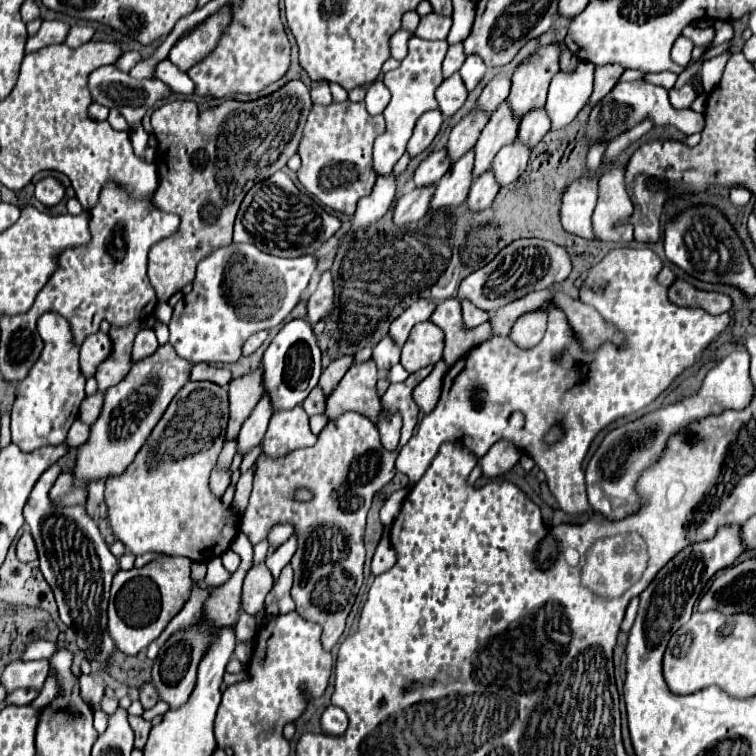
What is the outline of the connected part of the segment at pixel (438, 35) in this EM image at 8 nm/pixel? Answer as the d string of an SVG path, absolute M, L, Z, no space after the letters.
M427 14L421 18L415 34L423 40L445 40L451 28L451 18L449 16L441 16L441 14Z

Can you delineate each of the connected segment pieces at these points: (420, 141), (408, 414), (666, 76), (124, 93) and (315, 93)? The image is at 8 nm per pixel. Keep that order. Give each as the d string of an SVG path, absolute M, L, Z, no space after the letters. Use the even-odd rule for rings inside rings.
M427 110L425 114L421 114L417 124L415 124L413 136L407 144L407 152L411 156L421 154L433 142L433 138L437 136L437 132L441 128L441 122L443 122L443 114L439 110Z
M421 368L413 374L409 374L409 378L401 384L391 384L387 391L381 396L383 409L388 413L400 413L403 418L403 434L401 434L399 446L407 444L409 436L413 434L413 428L417 424L417 416L419 416L419 408L411 398L411 390L431 372L433 368Z
M665 71L661 73L651 73L645 74L645 82L649 82L654 85L663 86L664 88L671 89L675 85L675 82L678 78L673 72Z
M111 64L111 72L93 72L89 74L89 82L87 88L91 92L93 102L107 106L107 108L119 108L119 112L125 116L125 120L129 122L129 126L135 126L141 122L141 118L145 116L145 112L161 98L171 94L171 88L167 84L163 84L161 80L135 80L129 74L117 70Z
M323 84L323 86L319 86L319 88L313 88L313 90L311 90L311 100L313 100L313 104L323 104L323 106L327 106L327 104L331 102L329 84Z

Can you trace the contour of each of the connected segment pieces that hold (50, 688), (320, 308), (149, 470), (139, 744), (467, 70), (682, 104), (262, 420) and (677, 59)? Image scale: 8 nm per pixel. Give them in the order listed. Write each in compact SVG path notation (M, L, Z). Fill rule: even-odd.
M49 676L49 678L47 678L47 682L45 682L45 686L41 688L41 692L39 692L39 695L32 703L29 704L29 706L36 709L42 709L43 704L47 704L49 700L53 700L53 696L57 696L57 686L55 686L53 678Z
M323 272L317 290L311 294L307 302L307 312L309 312L309 322L315 324L321 318L325 318L333 310L333 278L331 272Z
M189 380L185 388L177 392L173 402L165 410L165 416L157 422L157 428L145 442L145 448L141 448L137 460L133 460L133 464L129 466L129 472L125 472L125 476L119 476L117 480L109 480L109 484L105 486L109 524L113 528L113 534L135 556L145 552L163 552L169 556L187 556L195 562L205 562L229 548L231 540L239 532L239 516L231 508L223 508L221 500L217 500L209 492L209 474L223 448L227 418L227 388L213 382Z
M129 716L129 724L135 732L135 748L143 748L145 742L147 742L149 730L151 730L151 722L143 720L141 716Z
M477 54L467 56L467 60L463 62L459 74L461 74L461 78L463 78L463 82L465 82L465 86L467 86L469 92L481 82L485 70L487 70L487 66L485 66L485 62L481 60L481 56L477 56Z
M683 86L681 90L671 90L669 98L675 108L689 108L693 104L693 100L697 98L697 92L693 92L691 86Z
M257 404L257 408L251 412L249 420L243 424L239 438L237 438L237 452L241 456L245 456L249 450L253 450L261 444L271 414L273 414L273 410L269 404Z
M679 36L673 44L673 50L671 50L671 60L675 64L683 64L687 66L689 60L691 60L691 50L693 50L693 42L685 36Z

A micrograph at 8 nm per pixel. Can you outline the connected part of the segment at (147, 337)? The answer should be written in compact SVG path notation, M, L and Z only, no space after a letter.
M142 329L137 333L134 339L131 358L133 361L137 361L150 356L155 352L158 346L159 343L154 330Z

